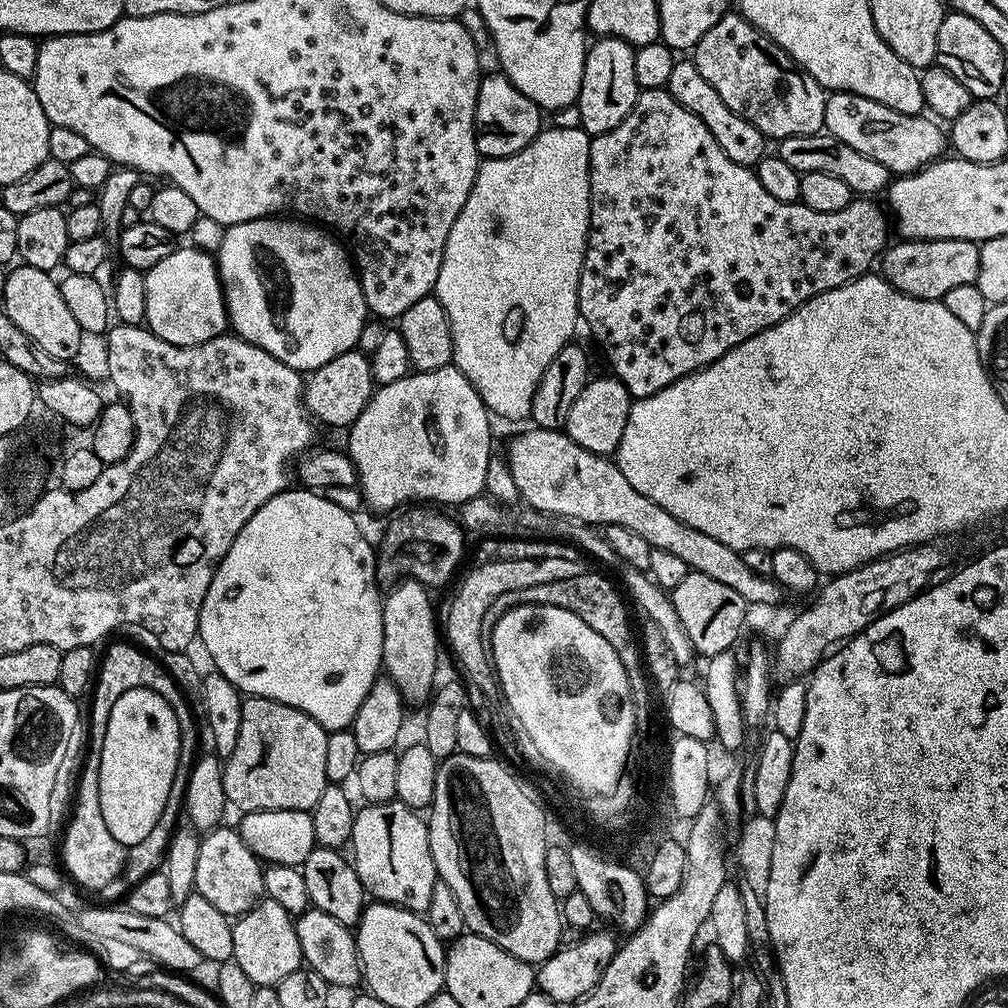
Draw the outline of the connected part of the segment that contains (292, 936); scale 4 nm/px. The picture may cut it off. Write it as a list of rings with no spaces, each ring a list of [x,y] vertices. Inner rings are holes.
[[[264,898],[260,903],[239,917],[233,923],[234,950],[232,960],[242,968],[243,973],[256,986],[275,986],[286,978],[286,974],[294,974],[304,964],[302,946],[298,942],[296,921],[278,902]]]

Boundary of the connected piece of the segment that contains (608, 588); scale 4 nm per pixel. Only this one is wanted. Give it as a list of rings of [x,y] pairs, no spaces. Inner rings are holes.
[[[586,570],[578,578],[550,582],[543,586],[532,586],[524,594],[529,604],[562,606],[562,610],[570,610],[570,614],[578,614],[578,618],[582,618],[582,622],[586,622],[590,630],[598,630],[598,634],[602,634],[602,638],[606,638],[606,642],[610,642],[610,646],[614,646],[614,650],[620,653],[627,651],[628,647],[634,643],[634,637],[632,637],[632,624],[628,621],[629,605],[621,589],[617,588],[606,577],[599,576],[592,570]]]

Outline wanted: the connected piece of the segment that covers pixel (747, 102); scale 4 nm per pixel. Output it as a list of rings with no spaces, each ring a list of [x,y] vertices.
[[[729,14],[723,16],[714,26],[710,26],[710,30],[706,30],[706,34],[702,34],[700,41],[696,43],[694,49],[694,63],[698,74],[702,74],[702,78],[706,78],[706,82],[710,82],[710,86],[714,86],[714,94],[718,94],[718,98],[722,98],[722,102],[726,102],[726,106],[730,106],[730,110],[734,110],[734,114],[738,114],[742,118],[746,118],[746,122],[750,122],[757,128],[765,138],[774,138],[773,141],[779,142],[790,138],[791,136],[809,136],[815,132],[820,132],[824,128],[824,115],[826,114],[826,89],[816,81],[813,76],[804,69],[797,66],[792,59],[786,54],[786,50],[782,50],[773,40],[766,34],[762,34],[754,27],[752,23],[745,20],[739,14]]]

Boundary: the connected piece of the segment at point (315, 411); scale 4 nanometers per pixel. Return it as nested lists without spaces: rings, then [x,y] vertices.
[[[346,350],[331,357],[326,366],[315,368],[304,380],[304,407],[307,408],[309,417],[317,421],[320,419],[332,428],[347,430],[356,421],[358,414],[366,410],[373,391],[371,359],[359,350]]]

